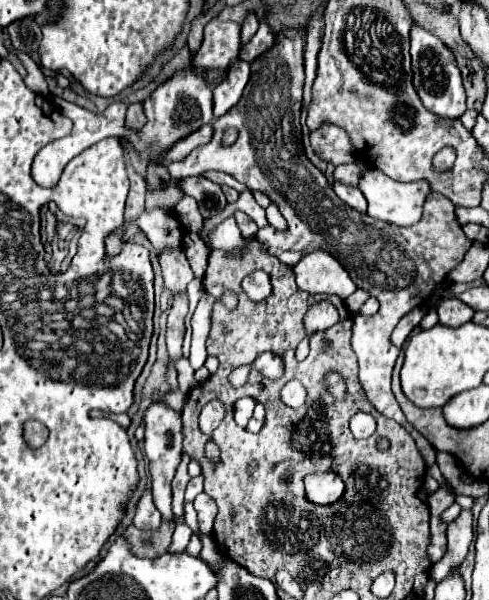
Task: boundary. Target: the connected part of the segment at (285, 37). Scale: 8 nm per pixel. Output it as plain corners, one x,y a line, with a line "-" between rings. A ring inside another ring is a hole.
300,31
280,33
276,45
252,63
252,75
250,75
250,81
244,89
240,103
236,107
232,107
224,117
214,121
212,141
194,149
184,161
170,163
168,173
172,179
182,179
188,175
200,175
204,171
216,169
216,171
230,173
234,179
238,179
252,191
262,191
264,195
270,197
270,201
280,209
280,213
288,221
288,229
284,233
280,233
272,227
260,229
256,233
255,237
260,243
262,251
278,257
282,263
286,263
290,267
294,267
300,261
300,257
304,257
306,253
312,253
318,249
328,251
332,257
336,257
344,265
344,269
350,273
352,281
360,289
366,289
372,297
376,297
380,301
380,309
376,315
372,315
372,321
354,321
352,349
358,355
358,363
360,363
358,377
360,377
362,389
364,389
368,401
374,405
374,409
378,413
386,415
388,419
394,419
410,433
410,437
416,441
416,447
426,461
426,469
430,469
432,465
436,465
436,449
416,429
412,429
412,425
406,421
398,401
394,401
394,393
390,389
390,373
392,373
392,367
400,353
400,349
390,341
390,335
392,335
396,323
400,321
400,317
404,317
416,305
422,307
428,301
432,289
440,281
444,281
444,277
448,277
448,273
454,267
458,267
458,263
464,259
466,251
470,249
472,241
464,235
460,223
456,221
454,203
438,193
430,193
430,197
424,203
424,215
414,227
396,227
396,225
390,225
384,221
376,221
370,215
362,215
362,213
350,209
336,197
336,193
328,185
322,171
318,171
308,161
308,157
304,155
304,147
302,147
302,131
300,131
300,103
302,103
302,85
304,85
302,47
304,47
304,39
302,39
-
230,127
238,129
238,139
234,145
226,147
226,145
222,145
222,137
224,137
226,129
230,129

